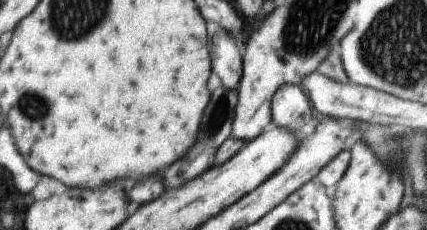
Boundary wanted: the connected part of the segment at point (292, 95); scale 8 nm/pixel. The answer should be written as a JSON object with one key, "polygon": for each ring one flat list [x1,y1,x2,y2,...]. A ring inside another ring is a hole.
{"polygon":[[283,84,271,100,271,126,287,129,287,124,307,124,311,108,303,92,295,84]]}

